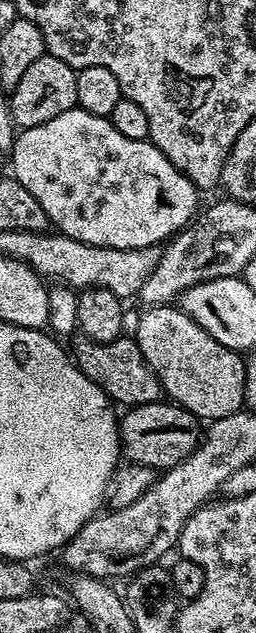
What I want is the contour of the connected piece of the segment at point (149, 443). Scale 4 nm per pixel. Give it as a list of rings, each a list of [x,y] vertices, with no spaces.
[[[163,400],[151,401],[145,405],[134,405],[128,413],[119,418],[120,448],[129,462],[145,465],[157,471],[172,469],[182,459],[189,457],[196,450],[198,419],[181,405],[165,403]]]

